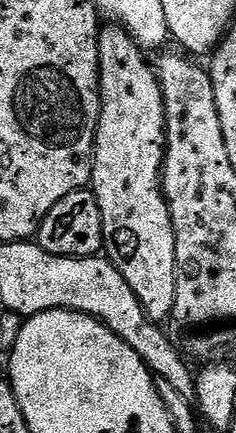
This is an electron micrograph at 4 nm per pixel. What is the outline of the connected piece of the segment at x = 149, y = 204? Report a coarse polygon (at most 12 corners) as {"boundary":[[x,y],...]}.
{"boundary":[[100,30],[93,179],[104,256],[149,318],[177,307],[165,100]]}

